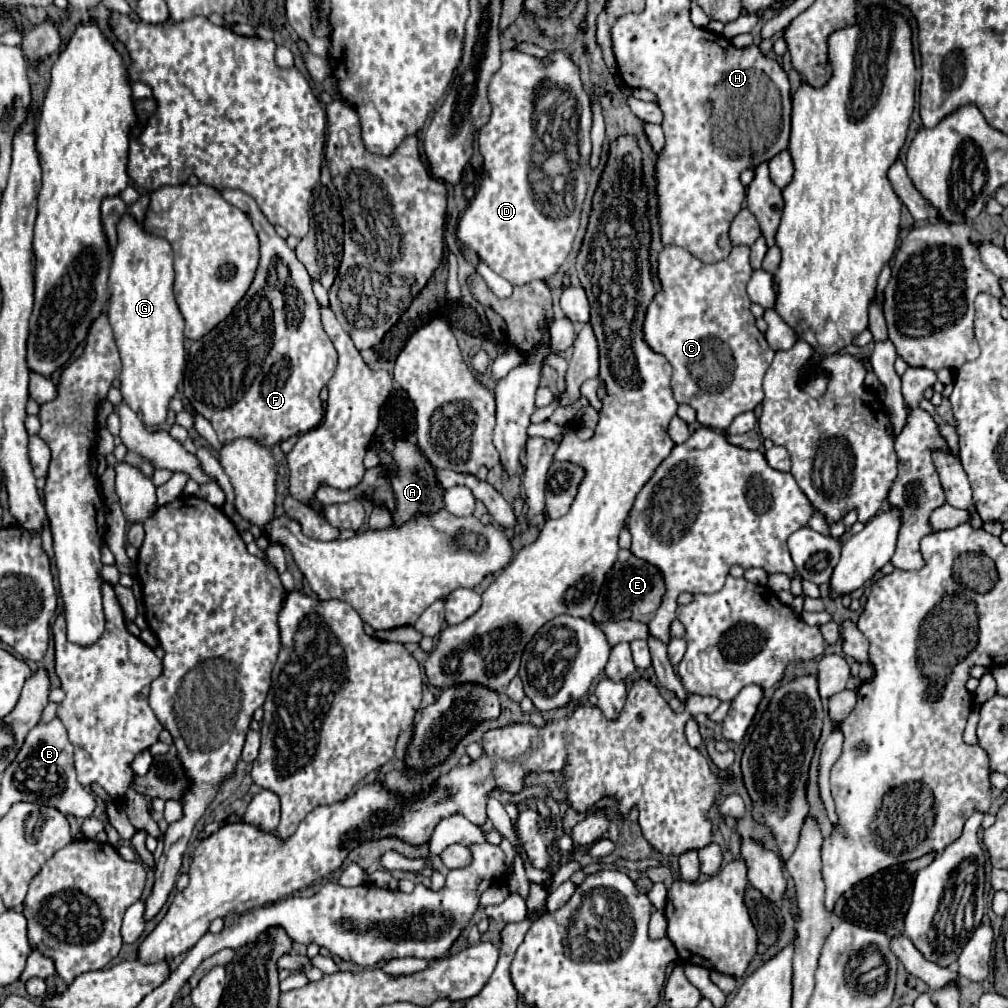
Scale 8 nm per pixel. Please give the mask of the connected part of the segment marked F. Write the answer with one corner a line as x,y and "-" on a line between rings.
231,189
221,191
221,195
227,203
241,209
251,219
261,243
261,259
249,291
237,303
233,313
211,333
191,343
183,387
185,397
191,401
195,411
213,425
221,443
251,435
271,447
273,443
281,443
291,435
299,435
319,425
319,419
323,419
319,393
335,373
337,353
333,353
333,343
321,327
319,303
311,291
311,277
303,263
295,257
295,251
289,249
285,239
275,233
273,225
259,211
255,199
243,191

